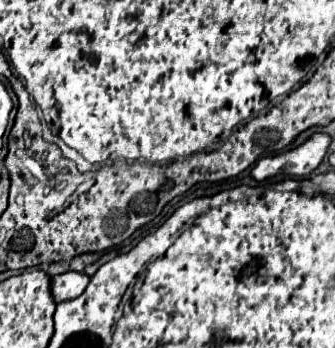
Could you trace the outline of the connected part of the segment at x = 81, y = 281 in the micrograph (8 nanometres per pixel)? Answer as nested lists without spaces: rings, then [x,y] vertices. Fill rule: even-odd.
[[[66,272],[66,274],[58,274],[50,280],[50,290],[54,296],[54,302],[60,304],[64,300],[72,300],[76,296],[80,296],[88,284],[88,276],[80,274],[80,272]]]

